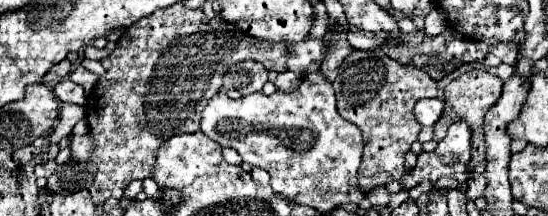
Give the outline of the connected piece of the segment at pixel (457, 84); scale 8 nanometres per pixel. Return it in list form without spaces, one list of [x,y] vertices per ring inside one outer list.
[[[472,68],[472,70],[464,72],[460,78],[452,80],[444,88],[444,112],[442,112],[440,120],[434,124],[434,142],[440,142],[446,136],[446,130],[454,120],[466,120],[468,126],[472,128],[472,152],[468,163],[468,174],[484,172],[486,142],[484,142],[484,132],[482,132],[482,120],[484,120],[484,114],[494,106],[494,102],[498,100],[500,94],[502,94],[502,80],[482,68]]]

